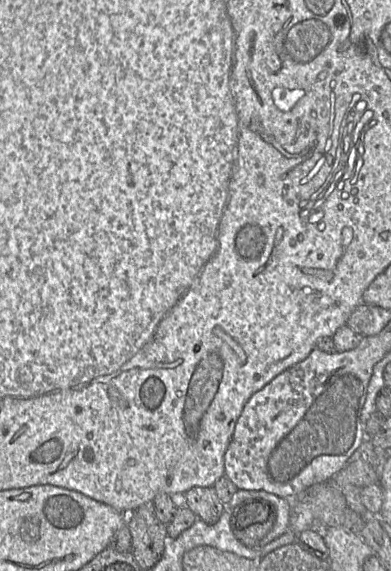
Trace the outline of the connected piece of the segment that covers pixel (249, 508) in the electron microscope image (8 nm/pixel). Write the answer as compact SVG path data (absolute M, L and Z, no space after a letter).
M249 498L233 508L230 526L235 537L249 548L259 548L277 517L275 507L261 498Z

